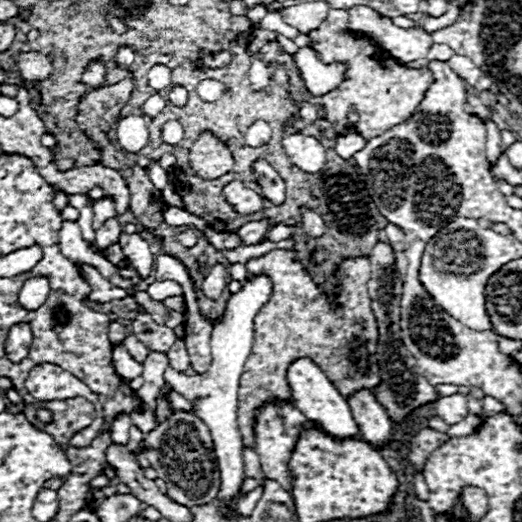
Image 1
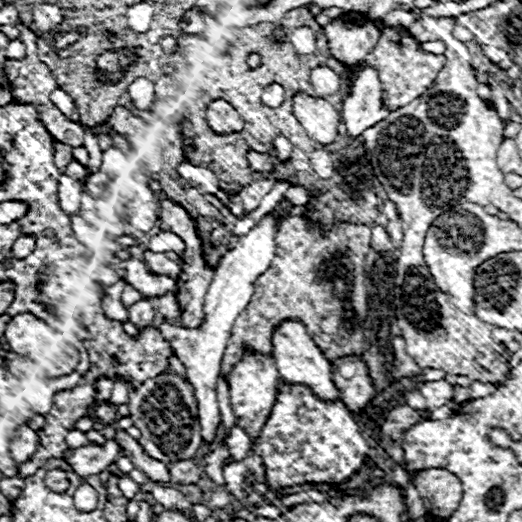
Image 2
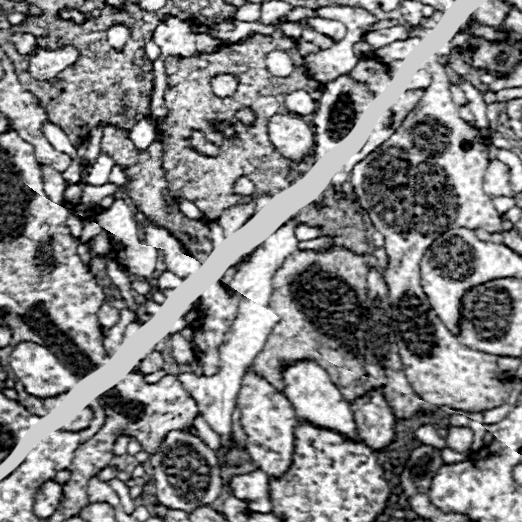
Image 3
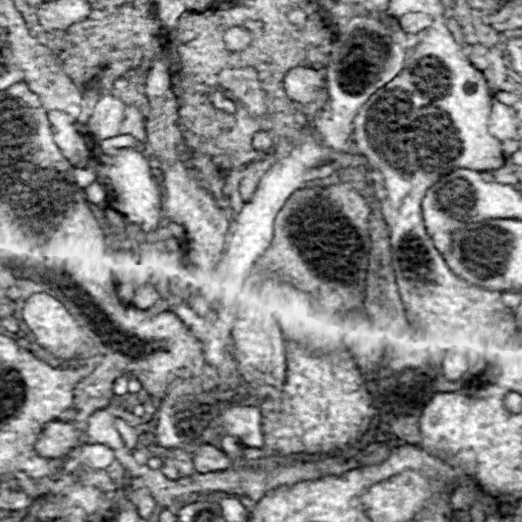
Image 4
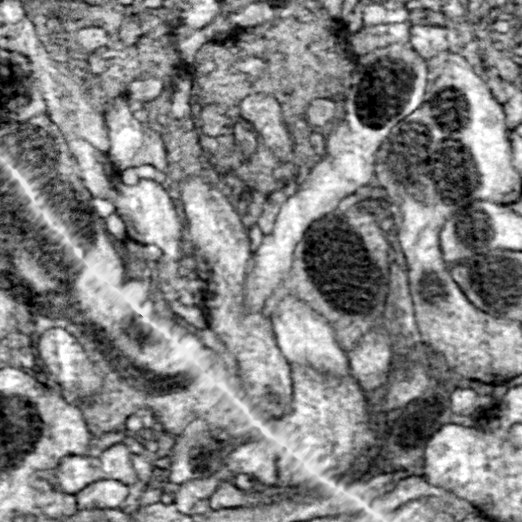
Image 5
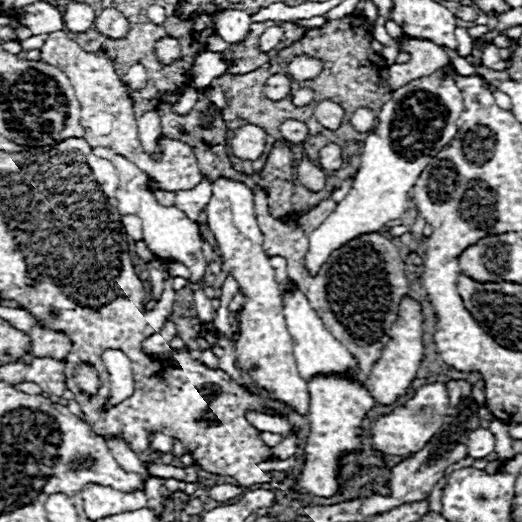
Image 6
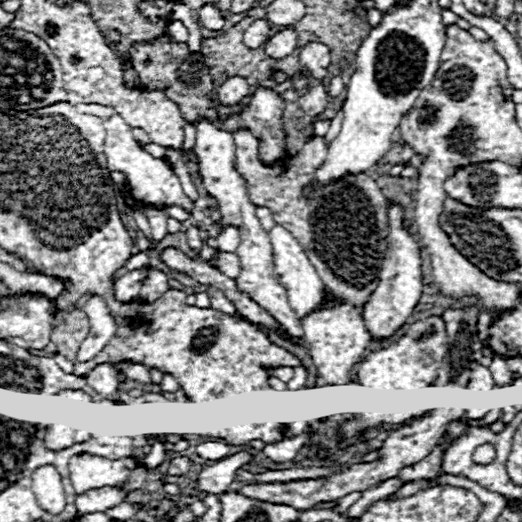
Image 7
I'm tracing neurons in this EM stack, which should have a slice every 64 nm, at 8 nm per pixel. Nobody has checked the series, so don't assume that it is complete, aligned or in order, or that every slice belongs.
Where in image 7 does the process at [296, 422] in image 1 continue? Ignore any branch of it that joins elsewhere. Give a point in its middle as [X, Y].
[214, 147]

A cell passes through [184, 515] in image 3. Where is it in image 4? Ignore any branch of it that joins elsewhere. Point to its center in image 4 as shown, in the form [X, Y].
[185, 464]

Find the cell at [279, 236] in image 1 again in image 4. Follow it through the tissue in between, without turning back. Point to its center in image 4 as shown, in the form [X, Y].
[322, 171]

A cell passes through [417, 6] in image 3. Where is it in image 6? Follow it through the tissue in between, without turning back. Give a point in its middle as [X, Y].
[491, 57]

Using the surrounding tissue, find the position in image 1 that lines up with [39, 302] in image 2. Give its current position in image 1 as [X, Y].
[53, 349]

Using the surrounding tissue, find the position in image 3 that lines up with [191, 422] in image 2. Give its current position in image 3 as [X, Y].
[209, 470]

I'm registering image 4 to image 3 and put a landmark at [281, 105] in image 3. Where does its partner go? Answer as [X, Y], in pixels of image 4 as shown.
[296, 60]

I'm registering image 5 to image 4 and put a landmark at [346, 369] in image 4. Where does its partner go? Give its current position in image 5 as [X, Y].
[353, 401]

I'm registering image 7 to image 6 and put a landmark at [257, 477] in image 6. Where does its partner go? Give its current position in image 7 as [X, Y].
[243, 434]

